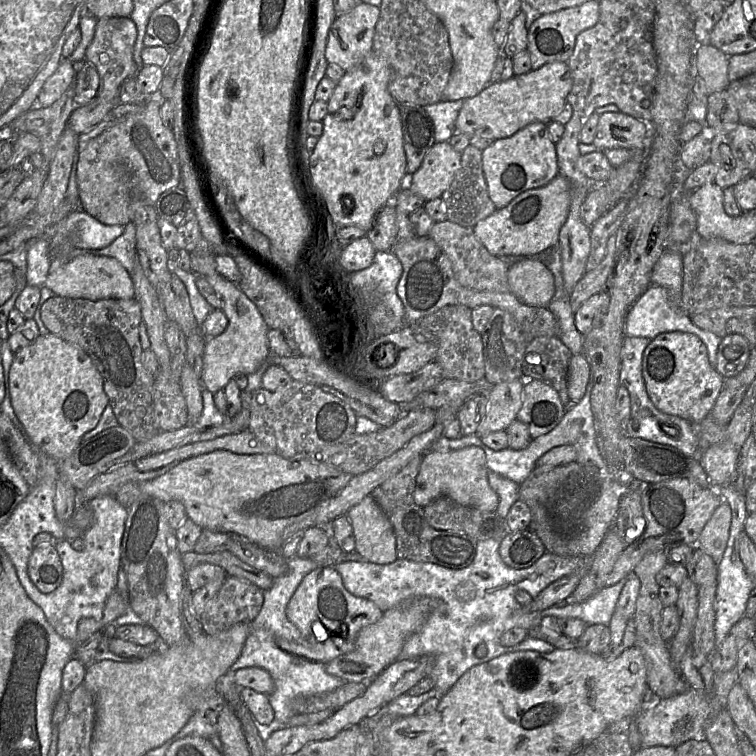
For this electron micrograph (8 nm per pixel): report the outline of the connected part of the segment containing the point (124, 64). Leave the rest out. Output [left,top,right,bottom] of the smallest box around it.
[86,17,138,100]

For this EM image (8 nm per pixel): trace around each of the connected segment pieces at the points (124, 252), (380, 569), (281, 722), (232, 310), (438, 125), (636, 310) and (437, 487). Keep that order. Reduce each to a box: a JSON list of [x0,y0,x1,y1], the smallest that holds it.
[[48,221,137,274],[333,539,588,717],[230,557,347,732],[201,274,269,394],[424,100,465,142],[625,284,721,369],[413,446,499,512]]

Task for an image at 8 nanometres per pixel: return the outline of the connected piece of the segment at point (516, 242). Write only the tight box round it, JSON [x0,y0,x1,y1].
[473,175,571,258]

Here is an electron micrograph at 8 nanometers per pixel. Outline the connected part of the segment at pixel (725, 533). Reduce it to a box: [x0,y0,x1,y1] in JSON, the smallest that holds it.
[695,503,732,564]

